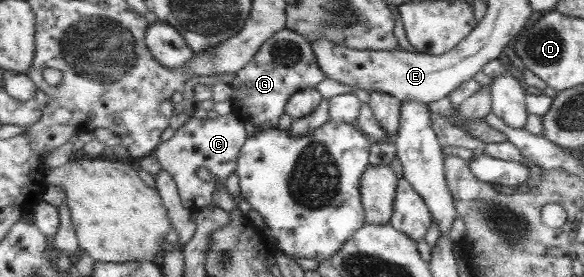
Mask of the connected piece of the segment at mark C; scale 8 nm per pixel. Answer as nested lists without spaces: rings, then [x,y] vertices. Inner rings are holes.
[[[234,111],[227,115],[219,115],[203,119],[192,116],[181,129],[175,130],[174,135],[163,141],[152,156],[161,160],[163,168],[171,172],[177,180],[183,204],[193,213],[198,213],[205,207],[213,205],[213,195],[217,193],[218,185],[225,187],[225,182],[239,167],[241,151],[250,138],[247,123]],[[201,167],[206,167],[215,179],[205,181],[197,175]]]

